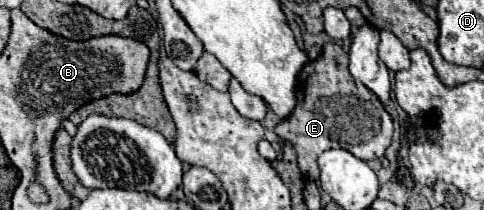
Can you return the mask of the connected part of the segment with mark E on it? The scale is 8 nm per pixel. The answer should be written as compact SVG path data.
M335 43L323 45L323 53L309 61L297 81L297 105L287 119L275 125L275 133L281 141L293 143L297 151L297 163L307 179L319 177L317 159L323 151L331 147L341 147L351 151L363 161L381 159L385 149L391 145L393 121L385 111L383 103L369 91L363 83L357 85L347 69L349 55Z

